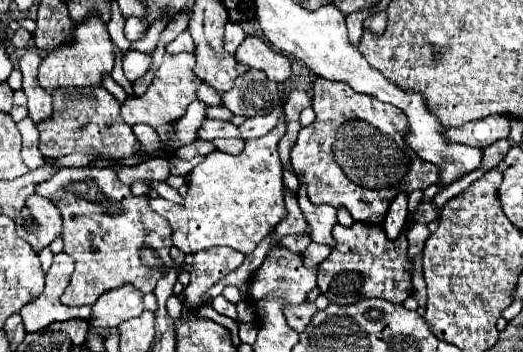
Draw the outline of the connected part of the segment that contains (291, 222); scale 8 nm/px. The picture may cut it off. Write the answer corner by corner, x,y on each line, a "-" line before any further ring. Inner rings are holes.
285,192
285,206
287,206
287,218
275,228
273,238
281,240
287,234
299,234
299,232
311,236
311,230
309,230
309,226
305,222
305,216
303,216
303,212
301,212
301,208
299,208
299,204
293,198
291,192

